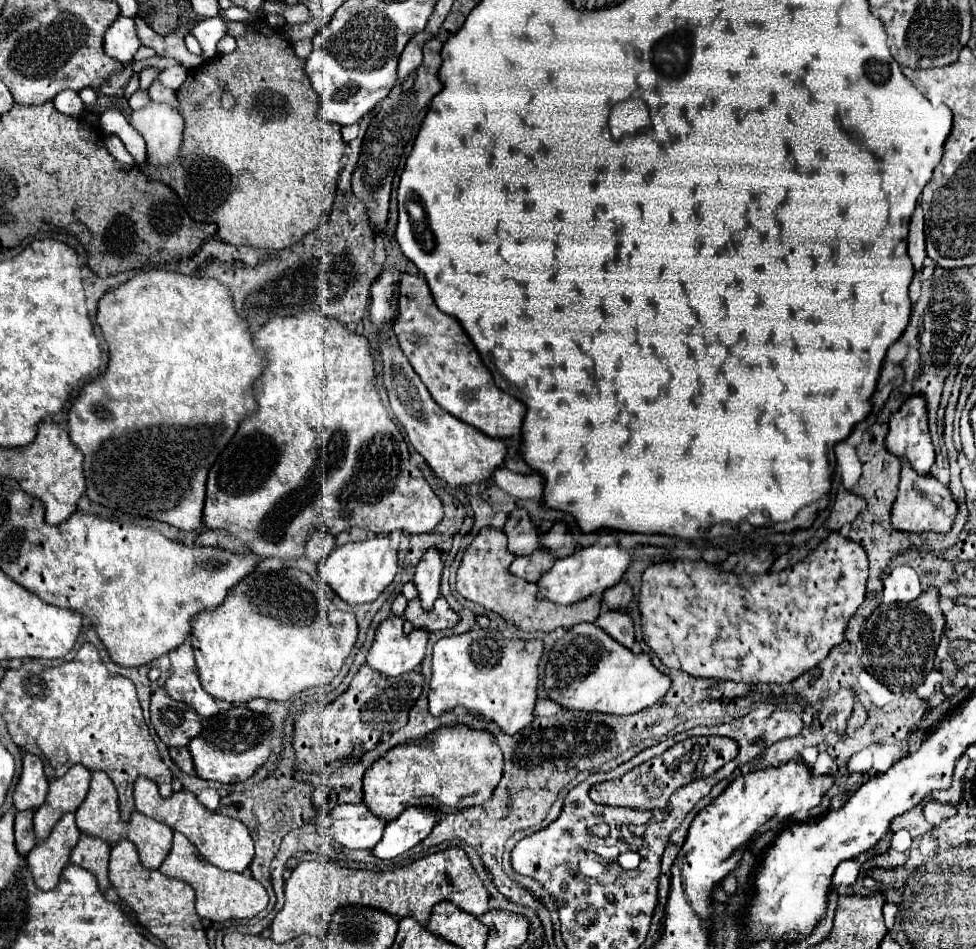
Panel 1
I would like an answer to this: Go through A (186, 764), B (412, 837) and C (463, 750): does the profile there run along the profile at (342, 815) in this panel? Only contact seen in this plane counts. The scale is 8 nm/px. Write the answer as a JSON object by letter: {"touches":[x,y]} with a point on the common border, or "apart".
{"A":"apart","B":{"touches":[381,836]},"C":{"touches":[373,812]}}

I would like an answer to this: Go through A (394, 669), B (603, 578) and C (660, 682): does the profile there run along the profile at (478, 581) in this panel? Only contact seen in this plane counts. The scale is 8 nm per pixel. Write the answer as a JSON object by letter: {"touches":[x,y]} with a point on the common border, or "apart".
{"A":"apart","B":{"touches":[558,603]},"C":{"touches":[580,623]}}

